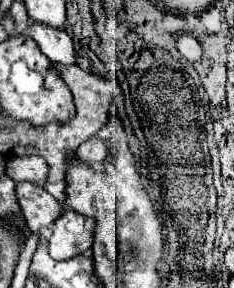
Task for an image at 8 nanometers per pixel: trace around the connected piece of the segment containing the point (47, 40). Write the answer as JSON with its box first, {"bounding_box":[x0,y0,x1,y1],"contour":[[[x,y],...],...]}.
{"bounding_box":[30,21,76,65],"contour":[[[30,21],[30,27],[32,27],[32,39],[38,43],[40,51],[48,59],[52,59],[54,63],[60,63],[60,65],[74,65],[76,63],[72,39],[68,37],[66,31],[38,25],[34,21]]]}

